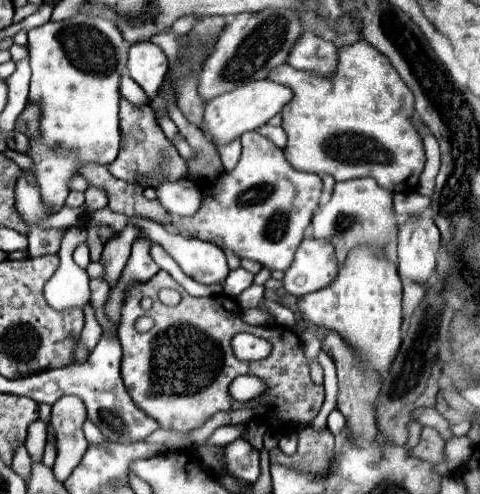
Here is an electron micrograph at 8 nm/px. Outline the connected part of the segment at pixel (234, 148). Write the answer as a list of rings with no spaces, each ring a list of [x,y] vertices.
[[[232,140],[232,144],[216,144],[224,170],[232,170],[240,158],[240,140]]]

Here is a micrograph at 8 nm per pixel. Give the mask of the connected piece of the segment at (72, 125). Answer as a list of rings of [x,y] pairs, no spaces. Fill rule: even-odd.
[[[76,14],[62,22],[46,22],[44,26],[28,30],[28,50],[30,50],[30,100],[38,102],[42,108],[40,118],[40,134],[30,140],[28,156],[34,158],[34,176],[36,186],[40,188],[40,198],[44,204],[58,212],[64,206],[68,196],[68,182],[78,174],[78,168],[86,162],[112,164],[120,148],[120,132],[118,132],[118,84],[120,78],[128,72],[128,42],[122,38],[120,30],[114,22],[104,20],[100,16]]]

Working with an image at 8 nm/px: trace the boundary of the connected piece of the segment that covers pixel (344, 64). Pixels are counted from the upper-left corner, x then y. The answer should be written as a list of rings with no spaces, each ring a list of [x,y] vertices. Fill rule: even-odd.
[[[366,40],[338,50],[338,68],[330,78],[312,76],[288,64],[274,68],[268,78],[294,90],[292,102],[282,110],[282,128],[288,134],[284,156],[292,168],[314,174],[332,174],[336,182],[370,176],[382,188],[394,194],[416,190],[418,178],[426,164],[426,156],[422,138],[416,134],[410,122],[414,112],[414,96],[410,88],[400,80],[392,64],[384,58],[384,54],[376,52],[376,48],[372,48]]]

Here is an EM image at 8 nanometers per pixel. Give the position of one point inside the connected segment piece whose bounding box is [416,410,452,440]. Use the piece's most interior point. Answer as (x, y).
(426, 417)

